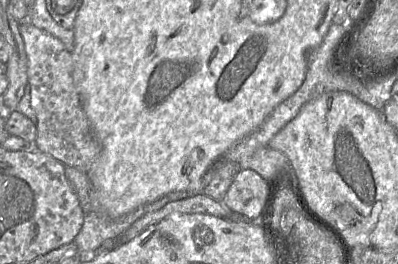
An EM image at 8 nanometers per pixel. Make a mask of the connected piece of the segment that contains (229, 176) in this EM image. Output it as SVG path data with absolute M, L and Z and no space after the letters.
M219 158L202 178L202 193L222 202L241 170L239 163Z

